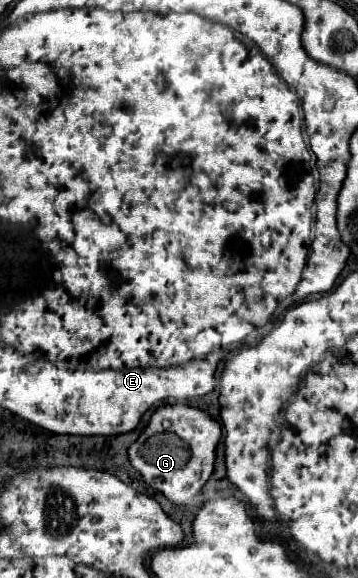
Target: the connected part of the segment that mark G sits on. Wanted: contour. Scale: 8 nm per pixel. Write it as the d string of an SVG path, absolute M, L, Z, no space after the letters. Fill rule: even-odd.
M167 405L153 413L149 425L143 429L139 439L129 447L129 459L131 459L131 465L143 475L147 485L151 485L159 493L163 493L171 503L175 503L179 507L187 507L191 511L193 507L201 505L201 487L207 483L207 479L213 473L215 449L219 445L219 439L221 439L221 427L215 419L211 419L209 413L195 409L195 407L187 407L187 405ZM163 419L171 419L169 429L163 427ZM169 437L171 439L179 437L179 441L185 441L185 443L171 443Z

